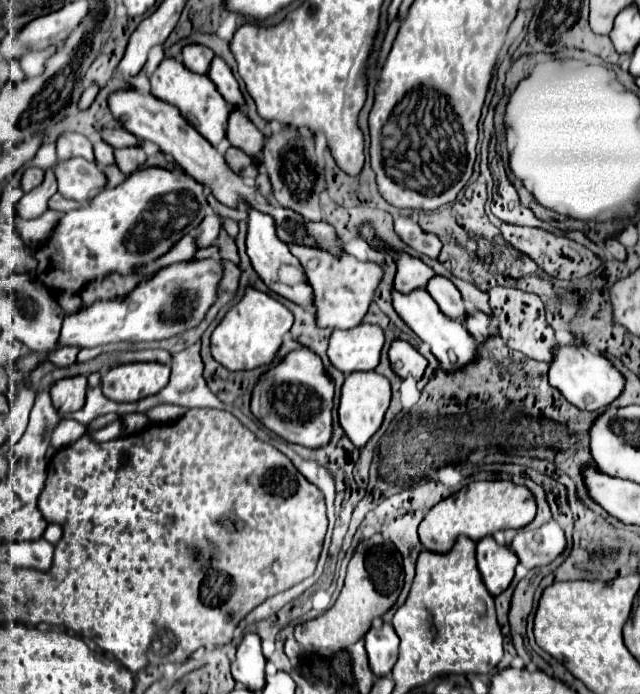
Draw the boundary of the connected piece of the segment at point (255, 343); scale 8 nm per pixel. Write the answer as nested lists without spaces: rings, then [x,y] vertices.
[[[247,288],[239,304],[235,304],[211,336],[211,354],[227,370],[253,370],[259,366],[269,366],[283,344],[283,336],[293,326],[293,314],[273,296]]]

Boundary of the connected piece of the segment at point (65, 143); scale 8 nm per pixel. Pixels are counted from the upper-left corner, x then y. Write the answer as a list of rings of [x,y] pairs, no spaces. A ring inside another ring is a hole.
[[[63,132],[57,138],[57,158],[59,160],[69,160],[81,156],[85,160],[95,160],[93,158],[93,144],[87,136],[77,134],[77,132]]]

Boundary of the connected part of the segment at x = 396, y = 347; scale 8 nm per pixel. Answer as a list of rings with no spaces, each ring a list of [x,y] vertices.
[[[395,340],[389,348],[389,360],[393,370],[401,376],[401,378],[415,378],[421,380],[423,372],[427,368],[427,360],[409,344],[403,340]]]

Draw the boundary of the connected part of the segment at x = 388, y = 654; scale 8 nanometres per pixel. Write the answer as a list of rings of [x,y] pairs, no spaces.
[[[383,624],[383,628],[371,628],[363,640],[371,672],[375,676],[389,676],[399,654],[399,638],[393,626]]]

